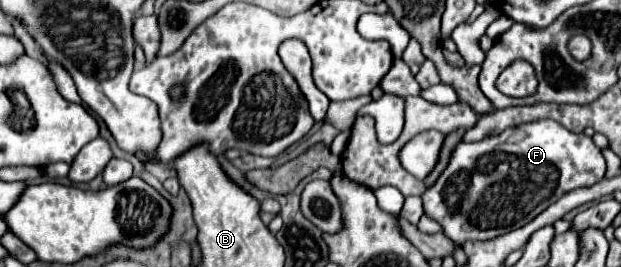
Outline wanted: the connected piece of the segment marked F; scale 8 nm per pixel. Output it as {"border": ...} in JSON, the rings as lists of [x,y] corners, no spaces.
{"border":[[[541,119],[537,123],[523,123],[519,127],[509,127],[501,135],[477,141],[477,143],[459,143],[453,151],[453,157],[437,179],[423,195],[425,215],[437,221],[443,227],[443,233],[455,243],[463,245],[465,241],[487,241],[499,235],[505,235],[513,229],[527,225],[551,203],[561,199],[565,193],[591,187],[601,181],[605,175],[605,157],[593,139],[587,135],[577,135],[561,127],[557,121]]]}

